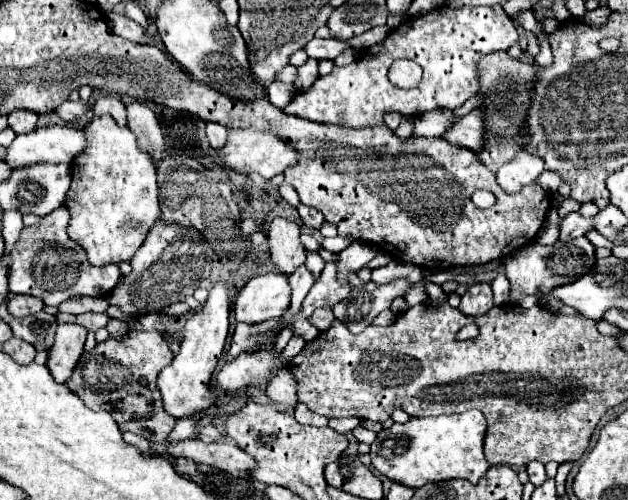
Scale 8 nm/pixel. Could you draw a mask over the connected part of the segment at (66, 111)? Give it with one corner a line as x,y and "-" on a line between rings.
65,100
55,112
61,116
61,120
65,120
65,122
75,122
77,118
81,118
83,114
89,112
89,102
83,102
83,100
77,100
77,102

